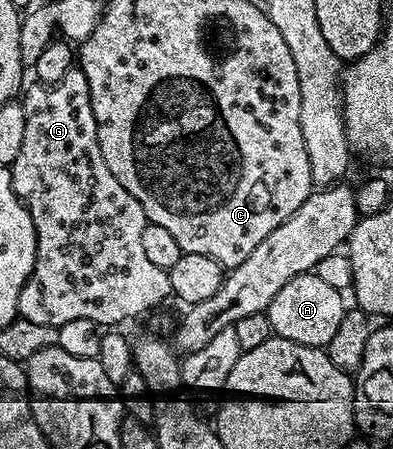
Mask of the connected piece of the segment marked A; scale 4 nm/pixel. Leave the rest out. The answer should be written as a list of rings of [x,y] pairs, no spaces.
[[[313,271],[303,272],[292,278],[288,286],[280,289],[280,294],[272,298],[266,307],[265,314],[270,320],[271,333],[285,340],[291,340],[304,346],[325,349],[328,342],[336,335],[340,326],[340,318],[344,318],[348,307],[347,301],[342,301],[343,293],[339,289],[328,286],[324,278],[320,278]]]

